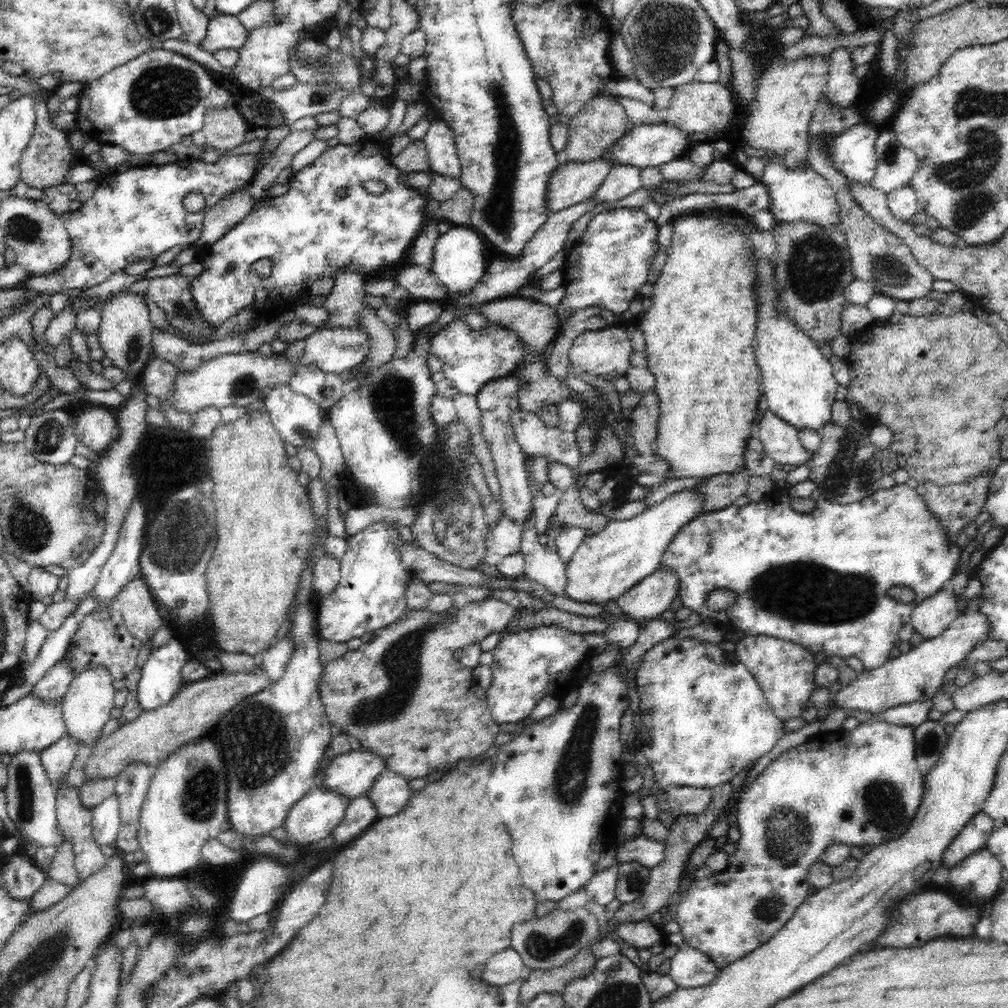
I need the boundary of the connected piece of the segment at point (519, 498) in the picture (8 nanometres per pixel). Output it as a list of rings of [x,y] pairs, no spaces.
[[[516,375],[487,382],[484,388],[476,394],[478,408],[480,409],[480,426],[482,436],[488,444],[488,450],[496,464],[497,478],[500,483],[501,505],[504,515],[514,521],[521,528],[523,522],[534,511],[531,500],[529,478],[526,472],[525,453],[515,439],[514,427],[510,424],[510,412],[519,408],[518,383]]]

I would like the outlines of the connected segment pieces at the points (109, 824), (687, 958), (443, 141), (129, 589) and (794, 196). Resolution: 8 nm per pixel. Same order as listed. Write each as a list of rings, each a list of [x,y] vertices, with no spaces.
[[[113,793],[93,808],[93,838],[95,844],[102,848],[113,845],[121,828],[120,799]]]
[[[682,944],[671,959],[669,975],[679,988],[698,988],[710,984],[720,970],[704,952]]]
[[[440,118],[431,123],[423,137],[428,151],[429,168],[436,174],[461,180],[462,165],[457,155],[455,135]]]
[[[139,575],[124,584],[112,606],[121,613],[128,632],[134,638],[146,642],[164,623],[158,605],[151,595],[148,583]]]
[[[765,163],[762,171],[762,183],[770,195],[770,212],[773,212],[777,224],[789,223],[802,219],[808,223],[816,223],[820,227],[840,227],[840,217],[838,214],[838,203],[831,189],[828,179],[824,175],[819,175],[812,170],[810,165],[790,169],[780,163]]]

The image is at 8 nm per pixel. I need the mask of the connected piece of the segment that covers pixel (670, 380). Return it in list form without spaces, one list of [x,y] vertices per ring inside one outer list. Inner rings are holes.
[[[695,212],[690,215],[681,215],[672,220],[673,226],[672,243],[667,247],[667,259],[660,276],[653,283],[652,308],[649,308],[643,317],[638,317],[637,322],[645,337],[645,353],[647,366],[651,374],[655,377],[652,390],[660,396],[660,418],[658,418],[658,434],[655,443],[658,446],[656,456],[659,456],[670,465],[670,469],[664,476],[670,480],[682,480],[682,478],[712,478],[720,474],[734,474],[744,470],[746,459],[746,440],[749,438],[750,428],[756,422],[758,404],[762,394],[761,373],[757,364],[757,357],[752,344],[755,344],[754,334],[756,334],[756,314],[758,314],[758,303],[756,303],[756,264],[758,259],[754,255],[754,243],[748,226],[753,224],[751,219],[745,219],[741,215],[734,217],[732,212],[722,215],[712,215],[712,213]]]

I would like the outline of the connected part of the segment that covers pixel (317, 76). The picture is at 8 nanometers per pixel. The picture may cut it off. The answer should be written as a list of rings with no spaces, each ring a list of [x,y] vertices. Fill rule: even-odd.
[[[322,37],[317,39],[304,38],[300,40],[292,54],[290,54],[290,72],[300,83],[334,83],[346,89],[346,91],[358,92],[361,86],[361,78],[358,67],[354,63],[353,56],[341,54],[338,49],[329,49],[326,43],[322,42]]]

